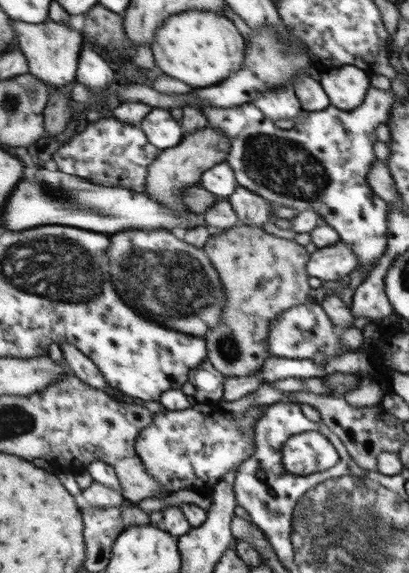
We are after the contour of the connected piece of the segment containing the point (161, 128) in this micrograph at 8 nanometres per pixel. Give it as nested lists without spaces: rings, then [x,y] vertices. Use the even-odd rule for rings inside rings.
[[[154,109],[148,115],[148,119],[144,119],[142,127],[144,127],[144,133],[148,135],[150,144],[160,150],[171,149],[181,143],[182,131],[180,131],[180,123],[170,115],[170,111]]]

